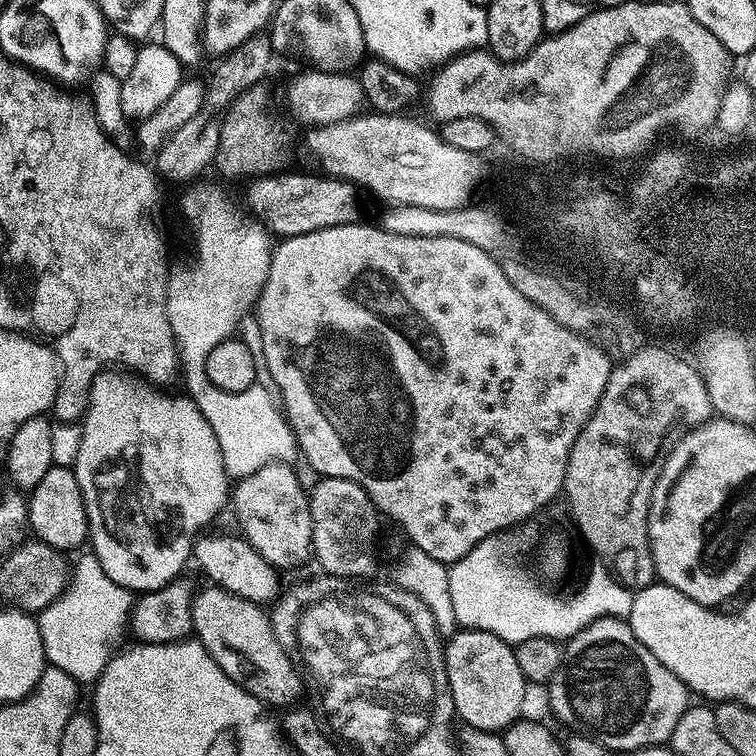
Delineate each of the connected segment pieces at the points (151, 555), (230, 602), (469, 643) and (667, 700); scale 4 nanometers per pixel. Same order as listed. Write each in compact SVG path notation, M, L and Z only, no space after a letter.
M105 370L92 380L92 389L88 393L88 410L82 417L82 429L80 431L80 445L78 446L78 458L74 465L74 471L78 478L78 486L82 490L82 498L86 506L86 518L88 519L88 540L90 552L97 556L102 569L118 584L133 594L156 592L177 579L176 576L187 564L194 552L197 536L205 531L204 528L220 511L225 511L230 500L230 477L223 466L223 456L219 450L218 438L214 430L203 417L198 406L187 394L181 396L166 396L165 391L151 386L147 381L130 375L124 370Z
M207 587L192 597L192 632L210 658L214 658L238 686L264 701L265 705L295 705L299 701L296 699L300 696L300 688L302 692L302 680L272 632L269 613L261 605L238 598L238 594L230 594L224 588Z
M460 628L447 637L443 649L456 716L464 719L469 729L500 734L521 719L526 681L513 645L477 628Z
M604 616L600 620L596 620L590 626L583 628L577 636L571 637L566 644L566 655L564 664L558 670L558 674L554 674L552 683L547 685L548 704L556 711L556 716L564 724L569 724L572 730L580 734L594 734L599 744L605 744L613 753L628 752L635 754L640 748L654 748L664 746L669 743L674 734L674 726L678 726L678 718L682 718L682 714L690 706L690 689L685 686L678 678L678 674L674 674L670 670L666 670L666 666L662 666L662 662L658 662L658 658L654 658L654 654L650 654L650 650L646 646L642 646L642 642L638 642L638 638L632 632L632 625L627 619L618 616Z

